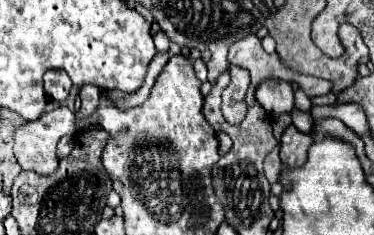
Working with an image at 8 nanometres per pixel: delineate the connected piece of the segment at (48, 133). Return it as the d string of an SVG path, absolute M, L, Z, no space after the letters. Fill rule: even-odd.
M60 106L42 118L28 122L16 132L16 160L24 170L50 174L58 168L56 144L62 136L72 134L76 128L74 114Z

